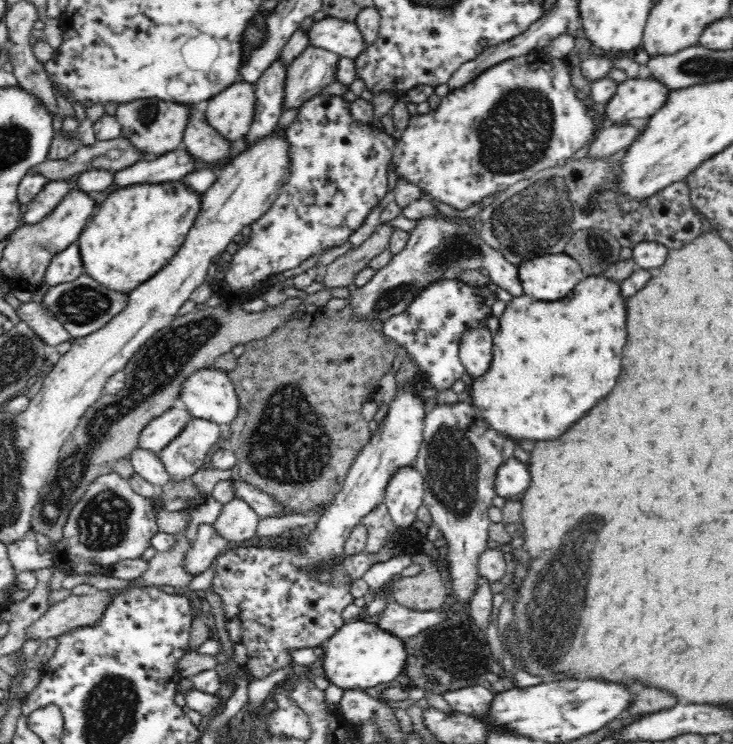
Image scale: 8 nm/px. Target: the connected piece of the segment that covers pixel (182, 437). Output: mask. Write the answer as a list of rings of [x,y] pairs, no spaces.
[[[190,418],[182,432],[157,452],[172,483],[184,483],[198,472],[210,448],[216,444],[220,431],[220,425],[215,422]]]

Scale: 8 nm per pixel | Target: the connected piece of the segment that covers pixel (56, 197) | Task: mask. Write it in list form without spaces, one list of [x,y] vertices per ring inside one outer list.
[[[67,180],[48,181],[34,200],[27,204],[28,209],[21,218],[23,224],[38,224],[73,190]]]

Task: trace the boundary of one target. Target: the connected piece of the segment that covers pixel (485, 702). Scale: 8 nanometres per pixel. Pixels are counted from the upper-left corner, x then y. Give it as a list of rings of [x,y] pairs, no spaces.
[[[461,687],[444,691],[442,695],[451,710],[479,717],[486,714],[495,694],[486,688]]]

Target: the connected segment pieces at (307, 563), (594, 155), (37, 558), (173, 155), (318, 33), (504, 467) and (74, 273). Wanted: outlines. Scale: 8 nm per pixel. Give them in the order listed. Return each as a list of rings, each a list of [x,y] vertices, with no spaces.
[[[406,388],[397,391],[397,399],[391,404],[384,422],[380,425],[380,432],[371,437],[370,444],[360,452],[351,464],[348,474],[343,480],[343,485],[339,489],[334,503],[328,511],[320,515],[318,526],[314,534],[310,535],[308,540],[302,542],[301,547],[297,548],[294,538],[288,542],[278,544],[276,550],[270,548],[244,548],[239,544],[255,536],[258,528],[260,516],[251,510],[248,504],[235,498],[226,507],[216,522],[214,522],[214,531],[223,538],[228,544],[228,552],[220,556],[218,564],[212,570],[212,587],[222,597],[224,602],[224,611],[226,617],[226,629],[230,633],[229,637],[233,644],[233,658],[235,664],[238,664],[242,672],[248,671],[254,675],[254,679],[261,679],[272,671],[280,667],[289,666],[292,663],[289,652],[296,648],[322,647],[325,640],[328,640],[342,626],[345,626],[342,612],[348,604],[354,602],[354,597],[350,593],[352,580],[349,580],[345,574],[345,568],[341,565],[338,569],[327,569],[333,572],[335,585],[328,586],[318,583],[313,579],[308,579],[310,572],[304,573],[306,567],[312,567],[313,564],[338,557],[343,553],[346,539],[352,533],[352,530],[360,525],[364,518],[376,510],[378,506],[385,502],[385,493],[390,483],[390,478],[404,466],[412,466],[417,452],[423,441],[423,424],[425,419],[424,401],[414,393],[408,393]]]
[[[634,123],[616,125],[602,130],[594,142],[588,146],[585,158],[589,160],[602,160],[632,144],[634,138],[639,136],[639,130]]]
[[[28,533],[28,537],[20,542],[12,542],[7,546],[10,565],[14,567],[16,574],[24,572],[38,572],[42,569],[50,569],[54,559],[49,556],[40,556],[37,552],[38,544],[35,543],[34,535]]]
[[[179,149],[156,159],[142,159],[113,173],[113,184],[116,188],[128,188],[136,184],[166,184],[183,179],[194,171],[198,160],[190,157],[186,150]]]
[[[326,15],[322,20],[311,20],[302,27],[308,35],[308,47],[354,60],[365,51],[362,35],[355,23]]]
[[[516,457],[506,459],[498,467],[494,477],[494,493],[497,497],[506,499],[526,492],[530,486],[530,473],[527,463]]]
[[[78,243],[70,244],[54,256],[43,276],[42,286],[52,287],[72,282],[84,274]]]

